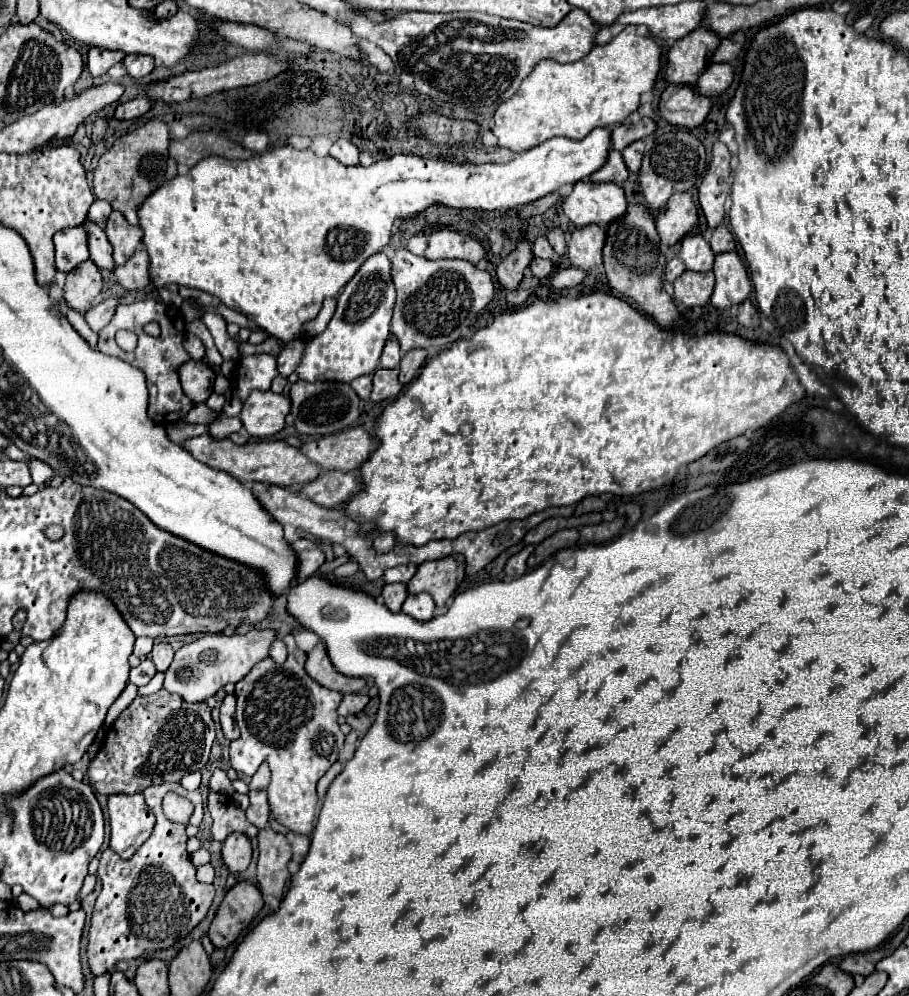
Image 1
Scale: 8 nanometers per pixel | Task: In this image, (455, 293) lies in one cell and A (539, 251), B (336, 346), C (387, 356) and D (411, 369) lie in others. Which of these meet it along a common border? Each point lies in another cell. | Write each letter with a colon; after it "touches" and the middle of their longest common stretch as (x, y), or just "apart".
A: apart
B: touches (394, 292)
C: touches (398, 343)
D: touches (414, 349)

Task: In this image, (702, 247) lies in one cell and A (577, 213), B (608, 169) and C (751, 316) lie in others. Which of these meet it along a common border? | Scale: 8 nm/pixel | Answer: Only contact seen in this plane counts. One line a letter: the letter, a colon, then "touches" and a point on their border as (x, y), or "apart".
A: apart
B: apart
C: apart

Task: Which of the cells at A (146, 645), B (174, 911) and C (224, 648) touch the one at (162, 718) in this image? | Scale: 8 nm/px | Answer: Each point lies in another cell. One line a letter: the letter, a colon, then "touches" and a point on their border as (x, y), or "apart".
A: apart
B: touches (160, 783)
C: touches (182, 697)

